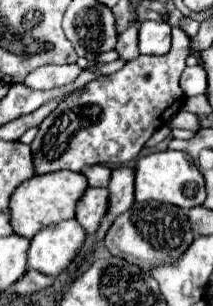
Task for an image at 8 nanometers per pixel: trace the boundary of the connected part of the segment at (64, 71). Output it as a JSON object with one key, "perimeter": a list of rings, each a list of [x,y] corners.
{"perimeter":[[[78,64],[68,66],[40,66],[40,70],[34,70],[24,80],[26,86],[32,86],[34,90],[52,90],[58,86],[66,86],[68,82],[74,82],[82,68]]]}

